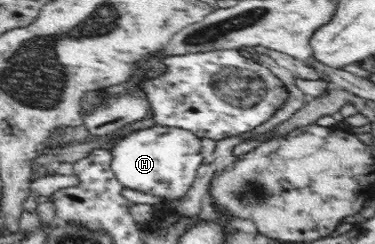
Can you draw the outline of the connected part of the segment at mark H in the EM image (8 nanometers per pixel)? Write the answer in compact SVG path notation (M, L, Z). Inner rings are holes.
M154 126L138 130L122 137L109 151L112 153L111 166L114 175L123 188L130 188L166 198L168 203L182 198L202 166L201 138L190 130L172 126Z

